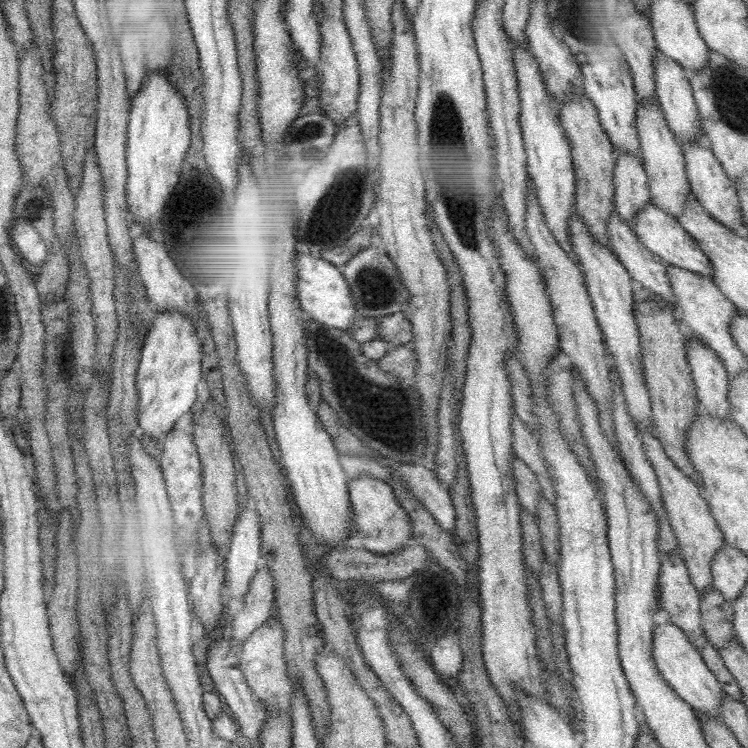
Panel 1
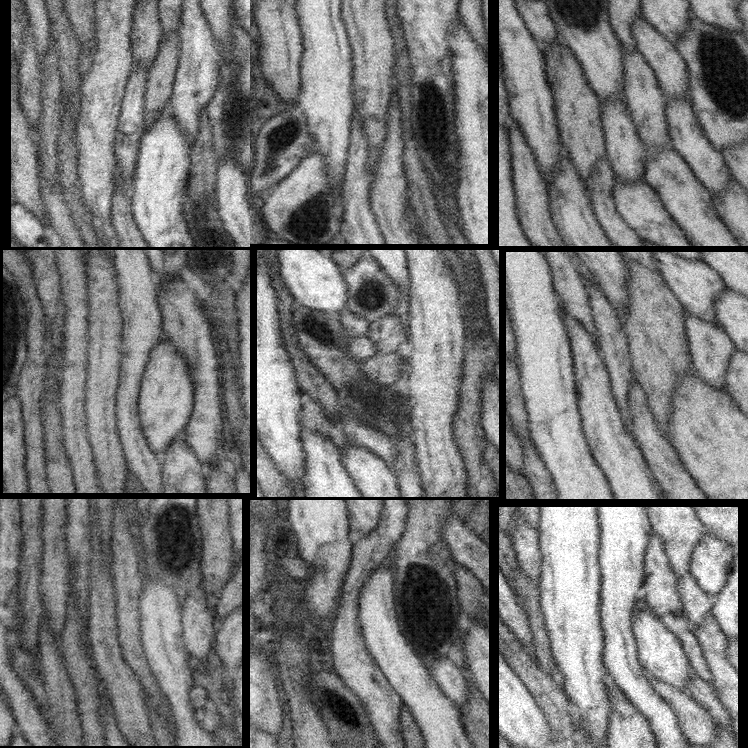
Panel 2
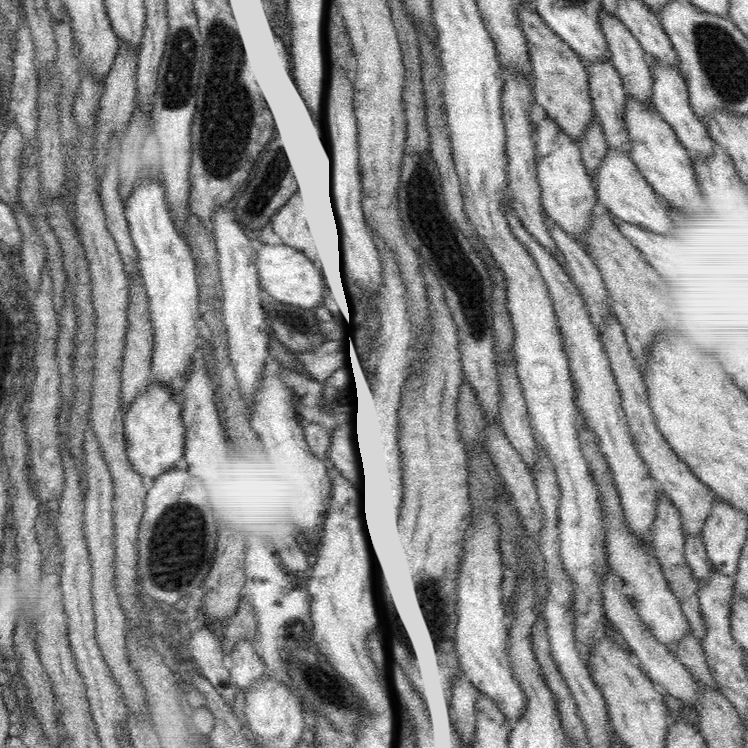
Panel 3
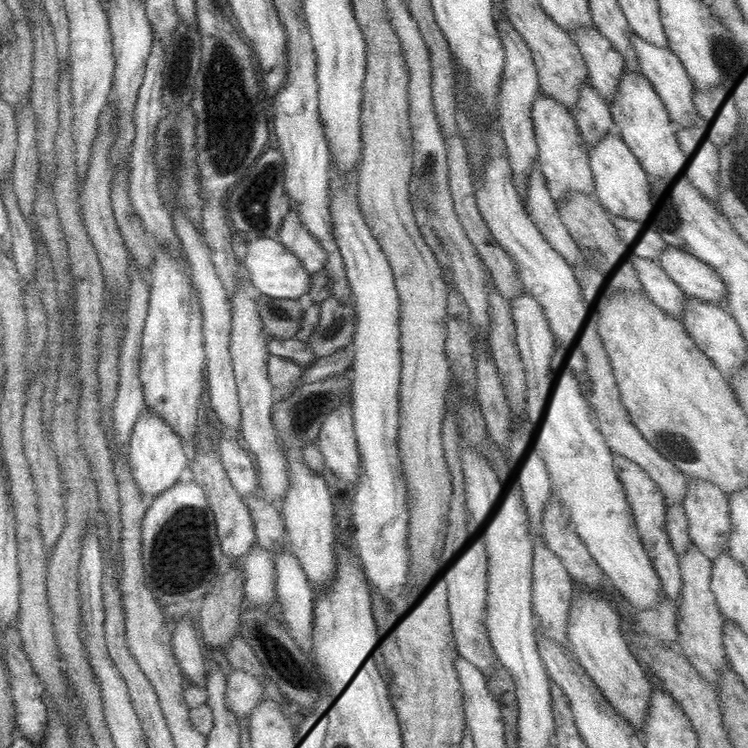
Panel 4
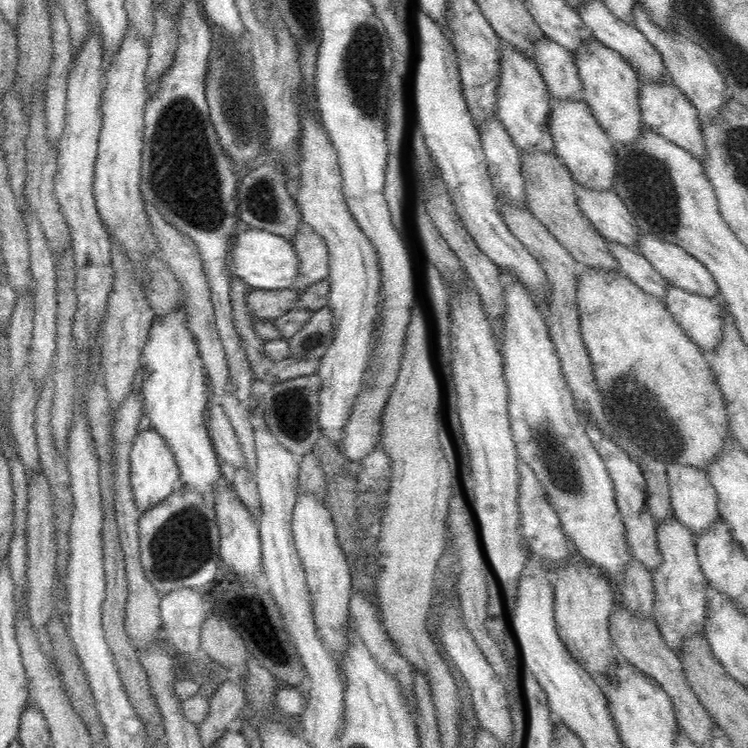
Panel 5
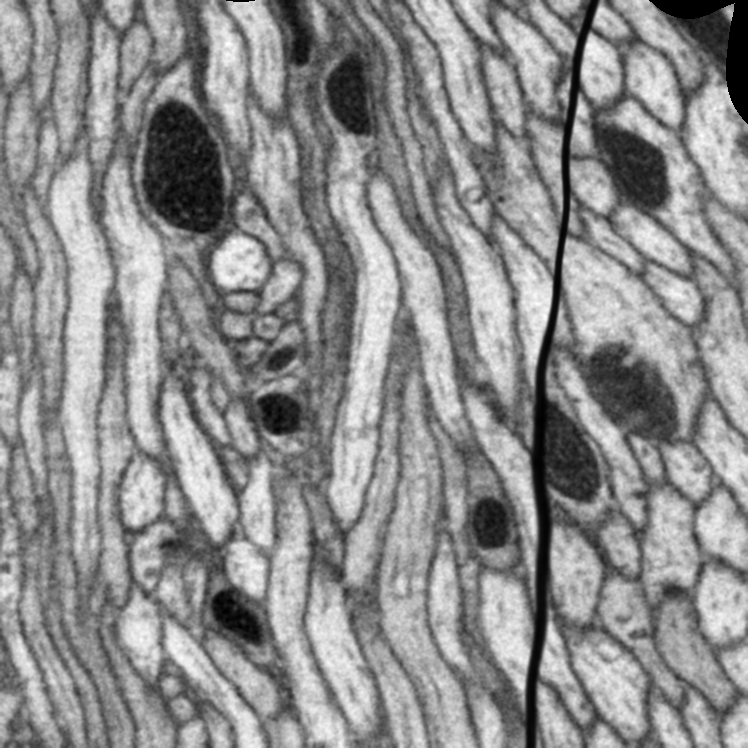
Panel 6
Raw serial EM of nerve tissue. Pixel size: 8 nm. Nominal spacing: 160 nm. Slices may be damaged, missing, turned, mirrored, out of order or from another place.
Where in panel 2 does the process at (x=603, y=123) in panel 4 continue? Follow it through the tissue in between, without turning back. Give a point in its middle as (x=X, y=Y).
(x=624, y=241)

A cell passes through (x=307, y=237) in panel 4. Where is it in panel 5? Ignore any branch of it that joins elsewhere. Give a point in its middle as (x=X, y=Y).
(x=312, y=255)

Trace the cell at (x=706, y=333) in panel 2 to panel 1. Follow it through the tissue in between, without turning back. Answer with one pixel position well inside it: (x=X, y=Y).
(x=709, y=380)

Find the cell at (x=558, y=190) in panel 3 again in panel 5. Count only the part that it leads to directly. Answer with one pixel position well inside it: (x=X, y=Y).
(x=522, y=103)

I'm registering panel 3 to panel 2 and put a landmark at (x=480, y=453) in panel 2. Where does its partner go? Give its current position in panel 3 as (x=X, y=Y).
(x=471, y=452)

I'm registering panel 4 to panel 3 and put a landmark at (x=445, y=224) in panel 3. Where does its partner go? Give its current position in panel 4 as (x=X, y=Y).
(x=454, y=231)

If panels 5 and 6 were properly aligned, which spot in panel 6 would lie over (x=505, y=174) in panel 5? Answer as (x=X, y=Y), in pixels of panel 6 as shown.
(x=531, y=172)

